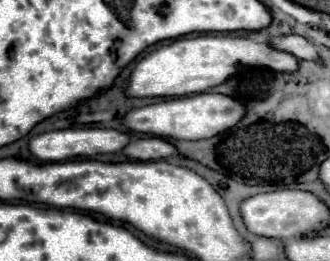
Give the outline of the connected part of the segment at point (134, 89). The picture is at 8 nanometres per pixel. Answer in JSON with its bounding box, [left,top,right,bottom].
[123,35,297,97]

